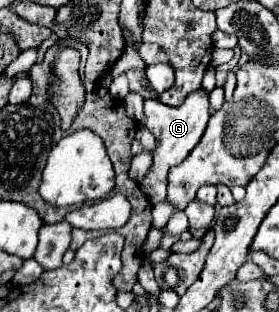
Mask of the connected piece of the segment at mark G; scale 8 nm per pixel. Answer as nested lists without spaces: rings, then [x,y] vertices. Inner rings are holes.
[[[203,90],[189,94],[183,106],[177,108],[163,106],[159,100],[151,98],[145,100],[145,116],[141,120],[141,126],[147,128],[157,138],[157,146],[153,150],[153,164],[145,174],[145,178],[139,182],[139,188],[149,198],[151,204],[167,200],[167,172],[171,166],[181,164],[191,154],[191,150],[197,146],[197,142],[205,132],[207,120],[209,120],[209,96]]]

